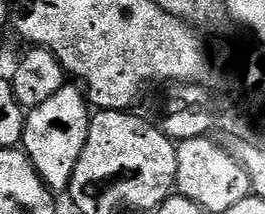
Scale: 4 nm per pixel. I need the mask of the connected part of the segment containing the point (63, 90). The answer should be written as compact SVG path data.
M73 86L61 87L55 97L47 97L43 105L32 108L26 114L20 142L31 165L35 165L39 177L54 193L68 192L71 173L75 173L75 165L79 165L79 153L83 153L83 145L87 145L91 104L84 90L80 86Z

